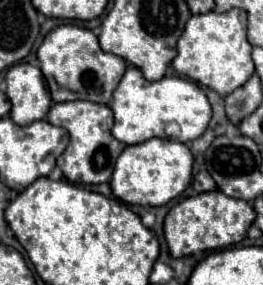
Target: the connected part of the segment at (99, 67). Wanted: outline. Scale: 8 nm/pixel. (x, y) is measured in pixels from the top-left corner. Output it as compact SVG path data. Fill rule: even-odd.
M63 24L51 30L39 50L37 58L41 62L41 72L47 80L49 94L53 102L67 102L67 100L91 100L97 104L109 104L113 90L117 88L127 62L115 54L107 54L99 48L97 36L73 24Z

